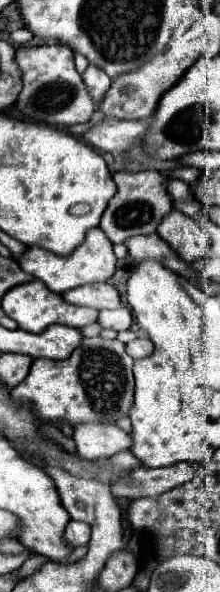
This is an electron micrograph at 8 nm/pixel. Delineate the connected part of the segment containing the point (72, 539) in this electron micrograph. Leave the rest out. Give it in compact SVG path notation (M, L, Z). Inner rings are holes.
M70 521L66 525L66 541L68 545L72 547L80 547L80 545L86 545L90 541L90 525L84 523L84 521Z

